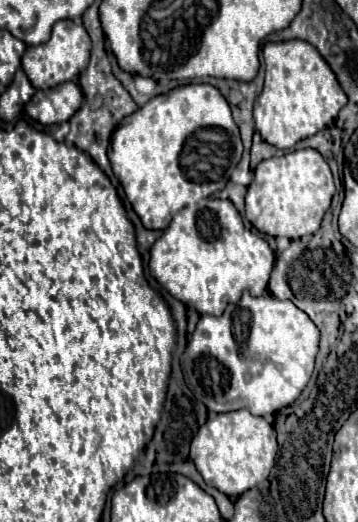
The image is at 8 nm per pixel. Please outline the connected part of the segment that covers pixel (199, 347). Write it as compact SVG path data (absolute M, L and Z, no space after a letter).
M247 292L237 304L229 304L223 316L201 316L197 328L183 352L183 374L187 386L201 398L211 412L231 412L247 408L255 416L269 418L283 406L293 404L307 386L319 346L319 328L313 320L289 300L277 300L271 294L253 298Z

